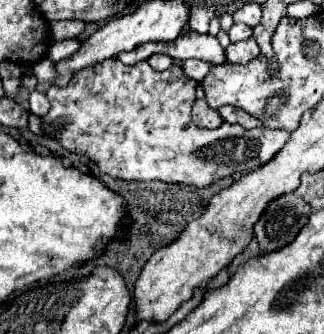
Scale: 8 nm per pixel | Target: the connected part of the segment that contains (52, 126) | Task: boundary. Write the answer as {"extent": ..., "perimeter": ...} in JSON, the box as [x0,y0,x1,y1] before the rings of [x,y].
{"extent":[40,59,290,187],"perimeter":[[[106,59],[96,67],[78,71],[66,87],[52,85],[46,93],[50,111],[40,117],[44,137],[56,139],[64,149],[86,155],[102,173],[124,181],[164,181],[208,187],[212,181],[234,173],[248,173],[268,163],[290,139],[288,131],[280,129],[244,129],[240,125],[222,125],[220,129],[200,129],[190,119],[196,81],[186,77],[182,67],[172,65],[168,71],[154,71],[146,61],[134,67],[122,65],[118,59]]]}

